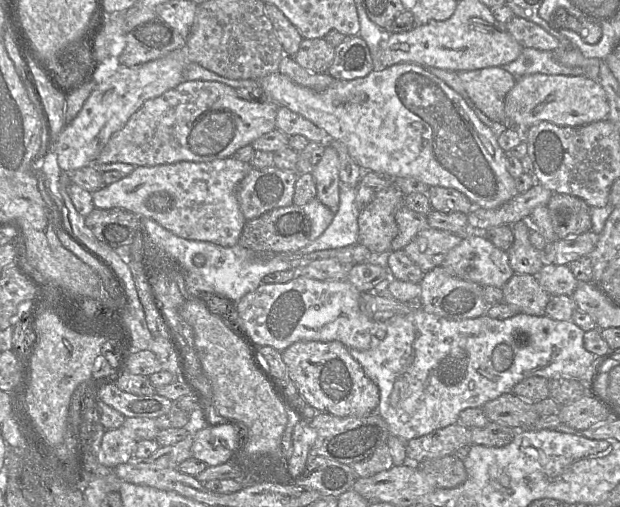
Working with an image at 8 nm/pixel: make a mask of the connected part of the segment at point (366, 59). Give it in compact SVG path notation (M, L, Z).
M359 35L346 38L334 49L334 59L328 69L334 79L363 78L374 70L369 47Z

